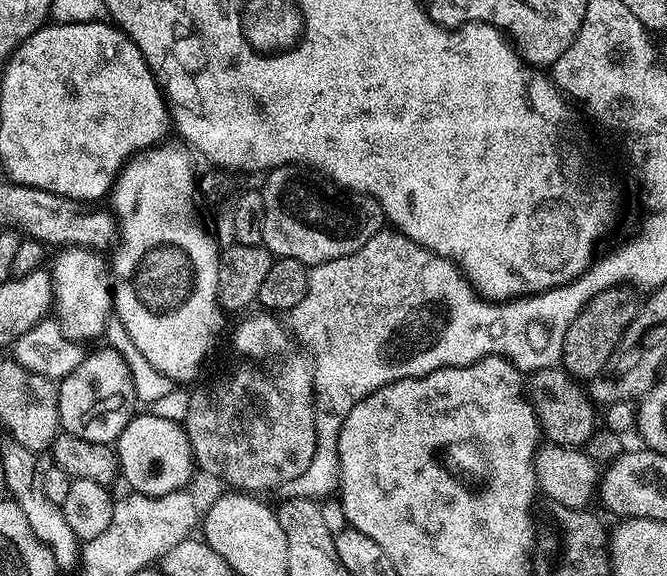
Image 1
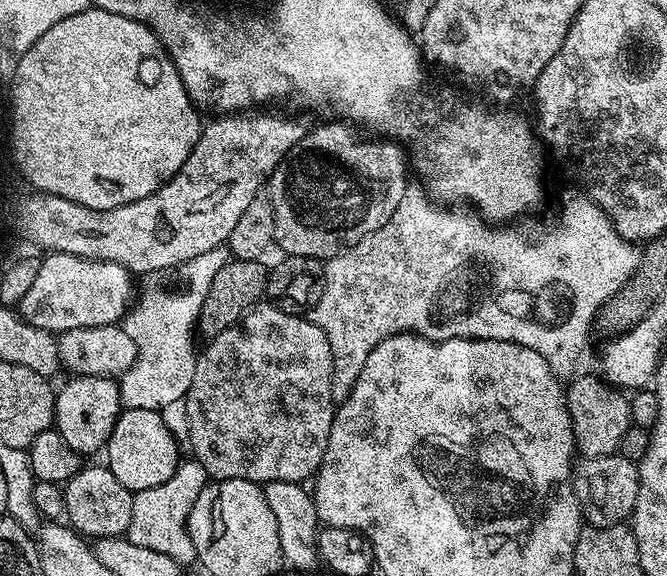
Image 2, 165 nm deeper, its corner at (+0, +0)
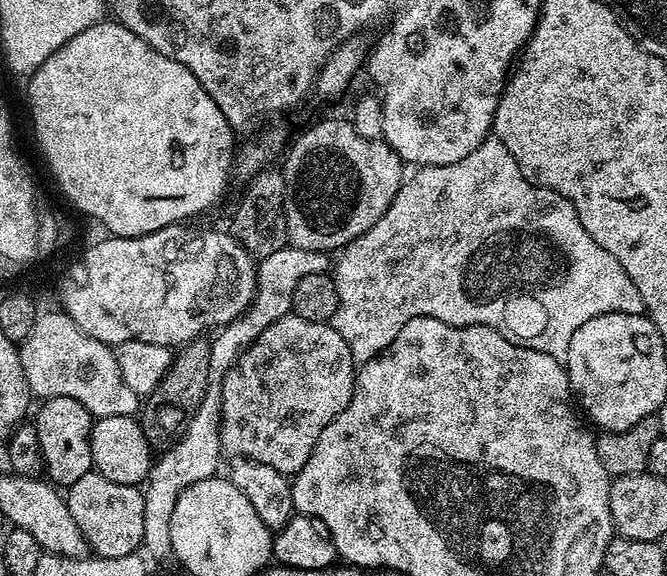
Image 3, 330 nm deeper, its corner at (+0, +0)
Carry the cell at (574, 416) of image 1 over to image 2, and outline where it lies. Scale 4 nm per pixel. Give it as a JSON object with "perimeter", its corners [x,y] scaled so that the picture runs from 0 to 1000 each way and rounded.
{"perimeter":[[[865,651],[849,674],[864,781],[871,793],[876,790],[877,800],[925,790],[933,760],[940,755],[943,743],[949,741],[943,689],[916,677],[898,651],[894,653]]]}

